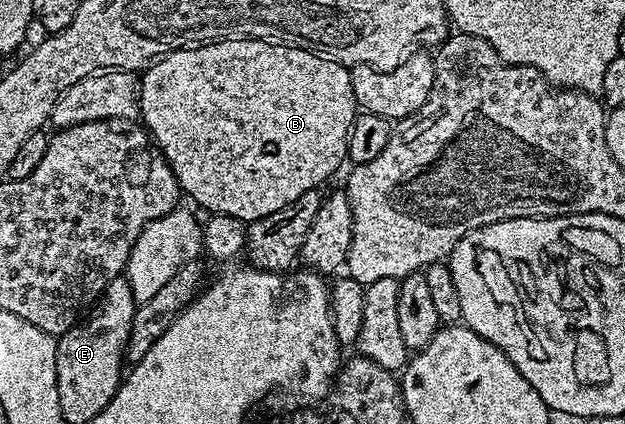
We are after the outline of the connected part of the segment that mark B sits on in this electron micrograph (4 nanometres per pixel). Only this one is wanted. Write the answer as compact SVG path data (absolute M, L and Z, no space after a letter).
M249 38L245 40L216 40L213 44L199 44L193 48L181 48L175 52L169 52L166 56L159 56L149 68L141 73L136 108L140 113L140 116L142 112L143 121L141 120L141 123L144 125L149 139L156 145L163 158L169 162L172 174L176 174L179 189L181 189L185 195L187 192L200 207L207 208L207 213L220 216L231 216L232 218L236 218L243 222L249 222L256 218L264 218L268 214L276 214L276 210L288 206L288 202L296 202L296 198L300 198L300 194L304 194L308 190L322 186L322 183L341 166L342 160L344 164L344 161L347 159L346 143L350 137L350 127L354 125L354 118L356 115L356 105L354 103L354 95L352 94L352 78L350 77L350 68L347 67L347 65L339 64L338 61L331 60L328 56L310 52L307 48L293 48L290 44L276 44L268 40L251 40Z

